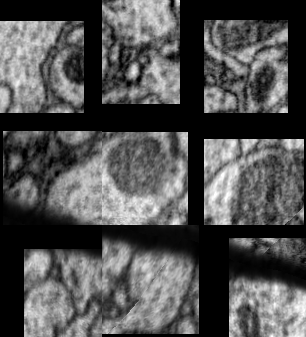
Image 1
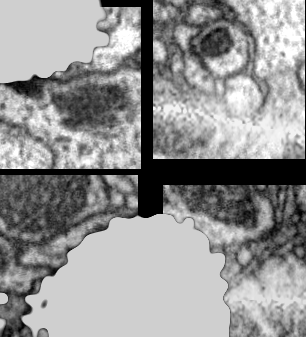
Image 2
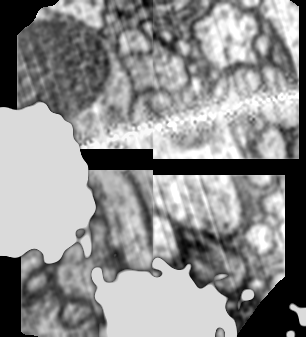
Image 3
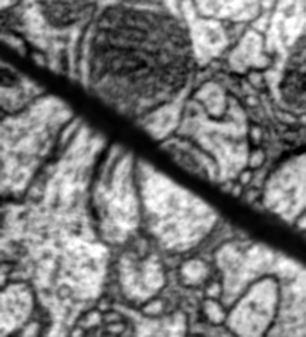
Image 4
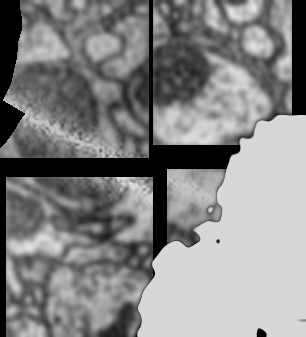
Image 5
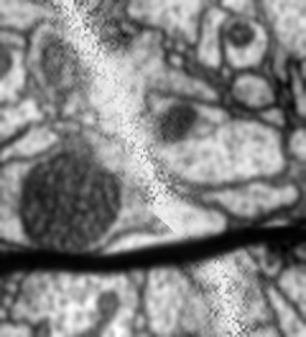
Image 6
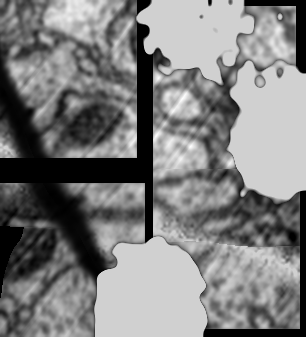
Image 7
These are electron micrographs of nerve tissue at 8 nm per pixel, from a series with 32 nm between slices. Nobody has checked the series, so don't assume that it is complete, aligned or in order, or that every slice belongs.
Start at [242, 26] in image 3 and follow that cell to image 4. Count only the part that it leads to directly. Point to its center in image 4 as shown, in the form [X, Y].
[292, 186]

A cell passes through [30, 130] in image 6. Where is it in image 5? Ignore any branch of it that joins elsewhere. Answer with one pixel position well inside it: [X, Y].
[40, 44]

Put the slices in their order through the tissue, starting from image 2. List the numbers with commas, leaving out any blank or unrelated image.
2, 5, 4, 3, 1, 7, 6

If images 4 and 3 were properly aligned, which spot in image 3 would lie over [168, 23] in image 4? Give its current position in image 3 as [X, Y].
[52, 30]

